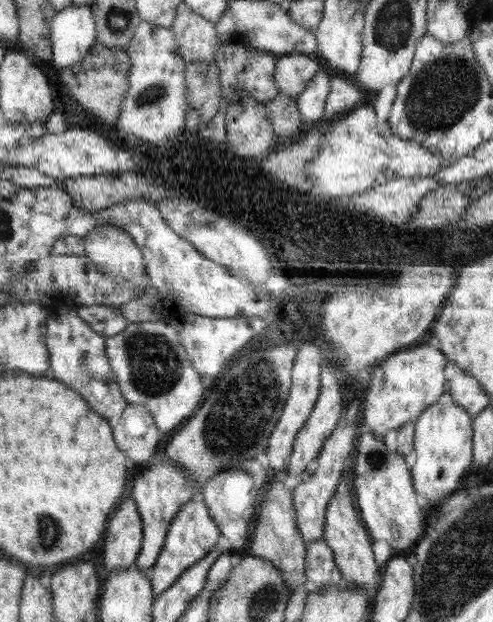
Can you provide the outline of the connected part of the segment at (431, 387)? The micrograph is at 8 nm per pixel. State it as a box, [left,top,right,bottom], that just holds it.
[361,346,448,438]

